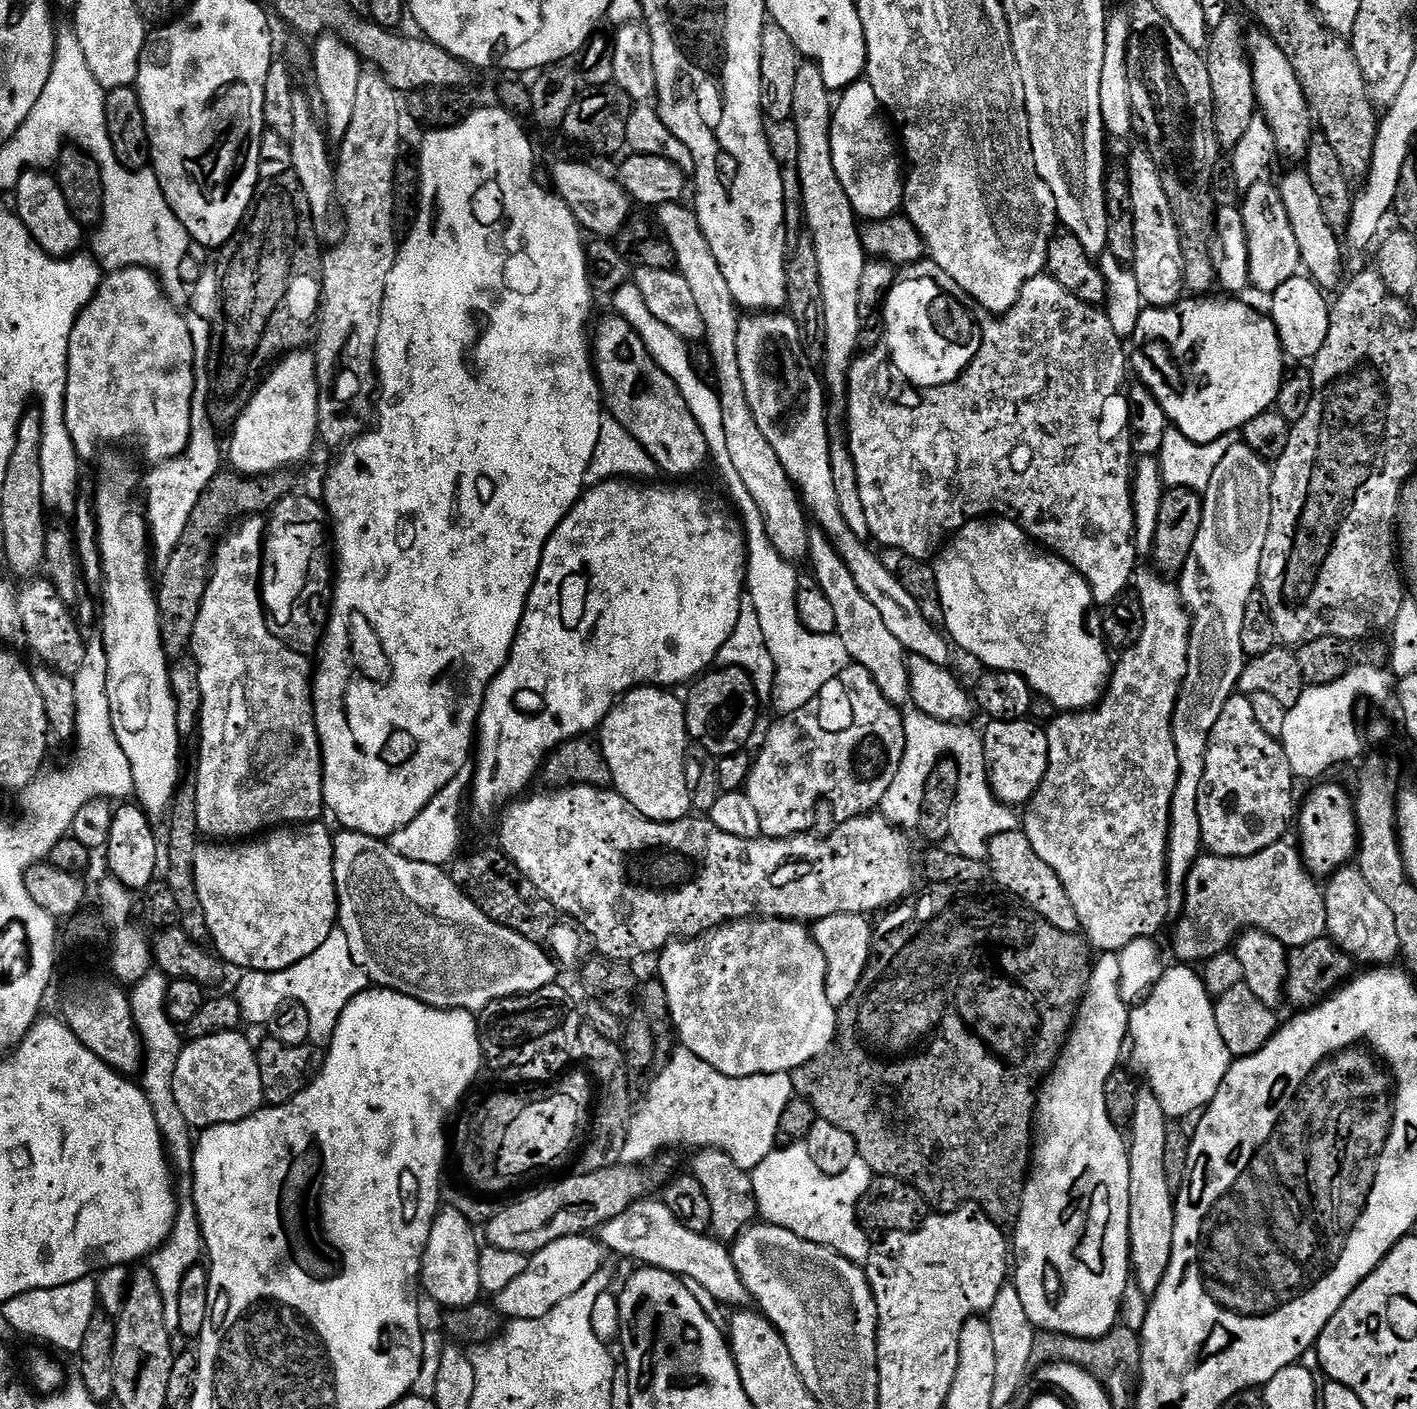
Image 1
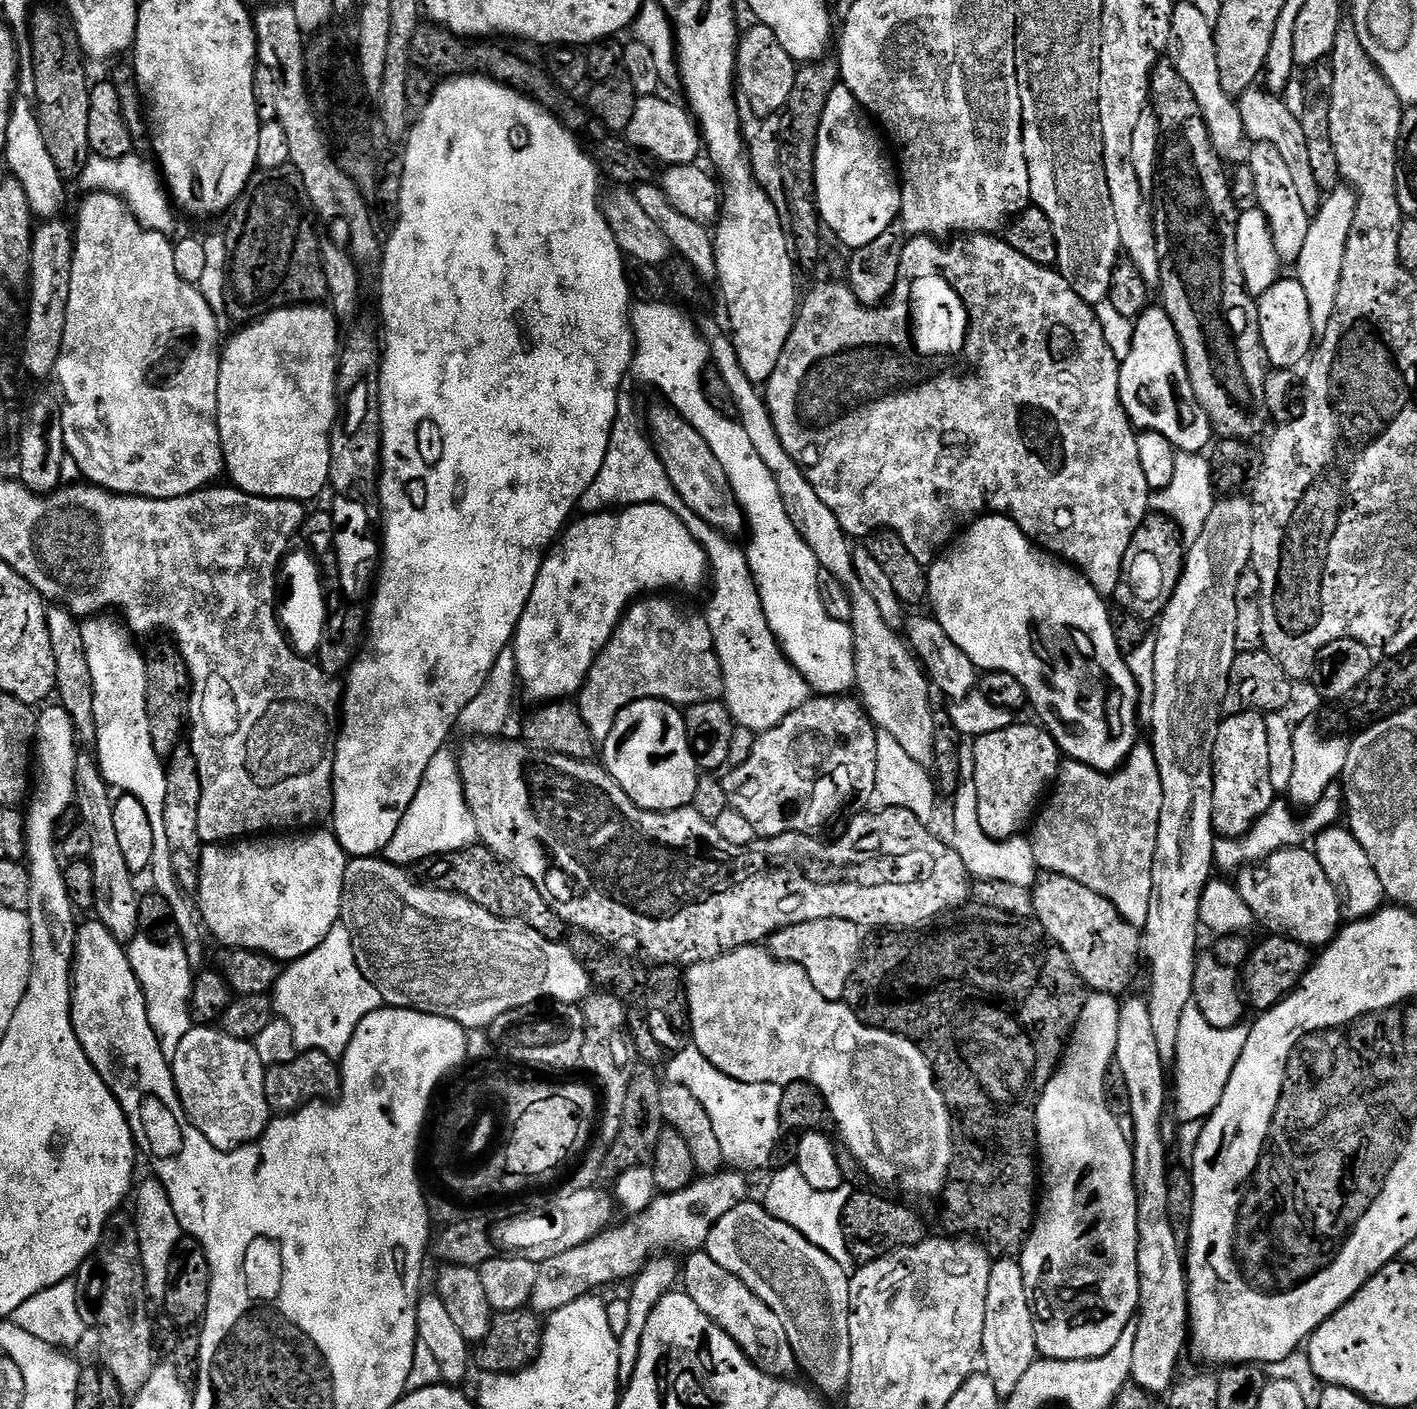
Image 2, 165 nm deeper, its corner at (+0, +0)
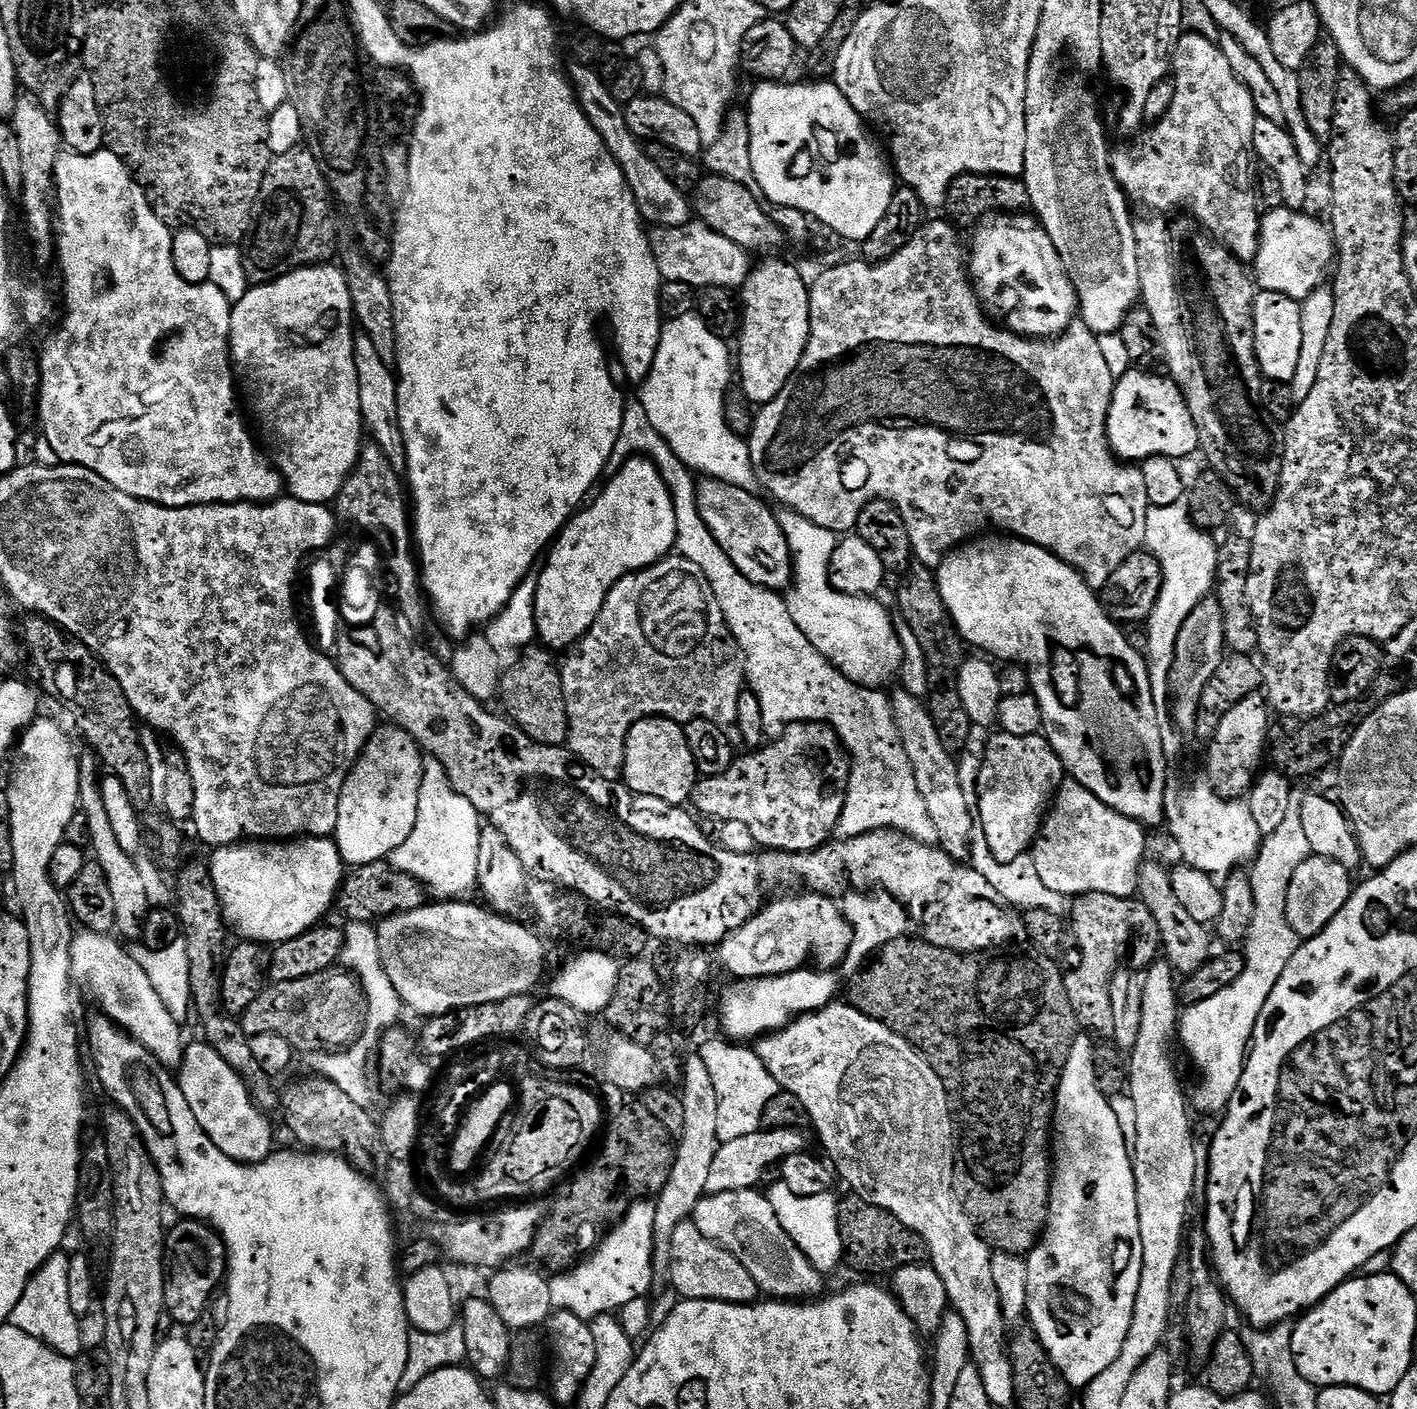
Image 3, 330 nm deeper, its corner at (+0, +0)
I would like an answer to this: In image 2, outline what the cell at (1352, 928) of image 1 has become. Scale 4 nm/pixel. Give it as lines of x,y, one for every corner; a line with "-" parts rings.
1333,826
1322,831
1314,840
1314,851
1319,858
1319,865
1326,872
1339,895
1341,917
1352,923
1364,920
1380,910
1386,897
1376,870
1372,868
1366,851
1347,827

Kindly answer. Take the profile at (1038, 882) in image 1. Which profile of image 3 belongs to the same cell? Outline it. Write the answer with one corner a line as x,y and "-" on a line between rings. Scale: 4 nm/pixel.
1086,892
1071,901
1071,916
1070,936
1076,939
1076,944
1080,947
1080,965
1072,973
1069,971
1065,975
1066,994
1073,998
1074,1011
1081,1029
1097,1037
1100,1035
1100,1038
1112,1038
1114,1034
1113,1003
1110,998
1112,976
1119,971
1125,961
1133,969
1147,969
1161,951
1160,931
1154,922
1154,914
1140,898

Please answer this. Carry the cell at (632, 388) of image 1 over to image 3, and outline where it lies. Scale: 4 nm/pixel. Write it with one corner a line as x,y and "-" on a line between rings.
704,478
696,486
696,505
702,522
710,534
722,546
722,550
738,566
738,570
750,582
780,592
791,585
792,551
780,525
780,517
771,512
749,489
739,488
724,480

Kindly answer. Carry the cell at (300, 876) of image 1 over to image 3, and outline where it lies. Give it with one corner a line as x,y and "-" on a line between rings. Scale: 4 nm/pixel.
323,836
288,838
283,842
227,844
224,848
215,849
211,855
210,875
220,905
224,907
225,921
231,927
233,924
245,941
257,941
264,946
279,946
317,927
328,907
337,903
340,885
346,875
346,865
335,839

